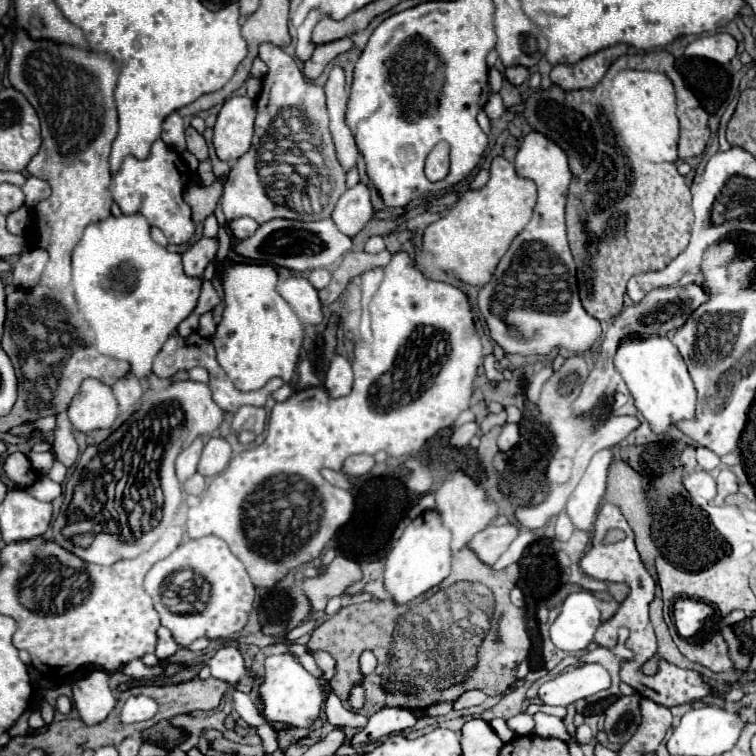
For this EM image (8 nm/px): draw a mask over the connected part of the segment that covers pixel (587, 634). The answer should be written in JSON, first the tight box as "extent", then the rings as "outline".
{"extent":[550,591,600,651],"outline":[[[578,591],[566,597],[560,607],[560,615],[550,627],[552,643],[566,651],[582,651],[594,639],[600,625],[600,609],[596,597],[590,591]]]}

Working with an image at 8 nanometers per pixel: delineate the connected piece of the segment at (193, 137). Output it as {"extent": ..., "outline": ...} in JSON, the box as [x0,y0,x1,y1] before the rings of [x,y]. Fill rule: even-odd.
{"extent":[186,127,208,161],"outline":[[[188,127],[188,129],[186,129],[186,141],[188,141],[188,151],[190,151],[198,161],[206,161],[206,159],[208,159],[206,141],[204,141],[204,137],[202,137],[194,127]]]}

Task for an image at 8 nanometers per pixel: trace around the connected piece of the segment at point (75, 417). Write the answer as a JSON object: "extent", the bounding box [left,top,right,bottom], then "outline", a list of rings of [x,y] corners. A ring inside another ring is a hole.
{"extent":[68,379,118,433],"outline":[[[86,379],[68,407],[72,427],[82,433],[112,427],[116,415],[118,403],[112,389],[98,379]]]}

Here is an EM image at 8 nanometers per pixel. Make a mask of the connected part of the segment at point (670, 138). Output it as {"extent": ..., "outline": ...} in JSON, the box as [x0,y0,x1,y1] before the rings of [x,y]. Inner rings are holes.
{"extent":[610,69,678,163],"outline":[[[634,69],[620,71],[612,81],[610,101],[620,139],[634,155],[652,163],[678,161],[676,99],[674,99],[674,85],[666,75]]]}

